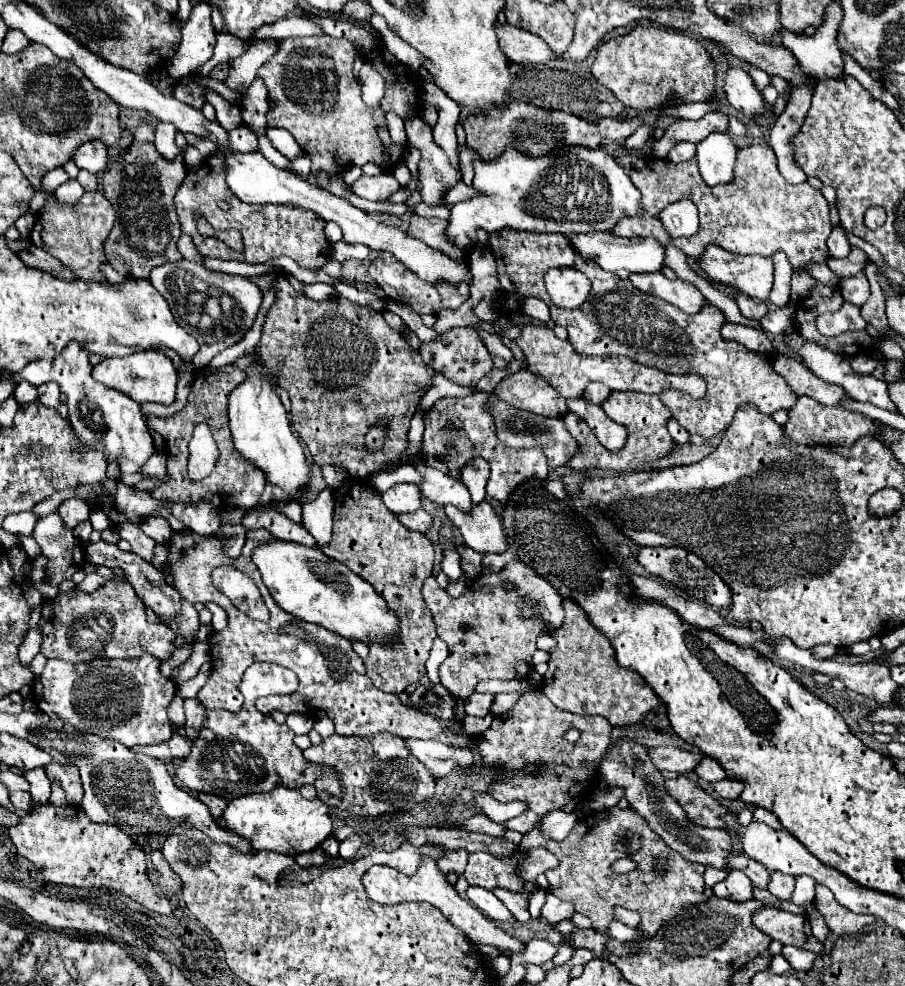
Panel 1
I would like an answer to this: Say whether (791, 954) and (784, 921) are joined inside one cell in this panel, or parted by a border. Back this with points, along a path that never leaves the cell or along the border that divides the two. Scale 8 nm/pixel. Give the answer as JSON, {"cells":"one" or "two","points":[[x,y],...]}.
{"cells":"two","points":[[785,945],[796,946],[796,948],[801,948],[816,953],[817,955],[822,955]]}

